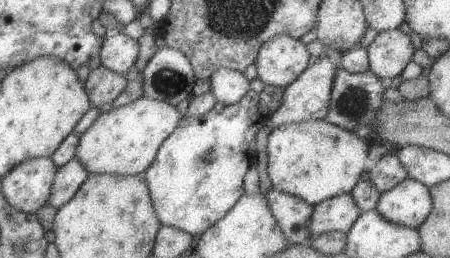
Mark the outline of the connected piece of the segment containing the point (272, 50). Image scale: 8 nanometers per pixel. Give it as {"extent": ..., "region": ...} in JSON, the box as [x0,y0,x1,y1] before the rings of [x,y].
{"extent":[254,35,311,88],"region":[[[275,35],[262,42],[254,60],[259,80],[264,85],[281,88],[291,84],[311,63],[305,45],[287,35]]]}

